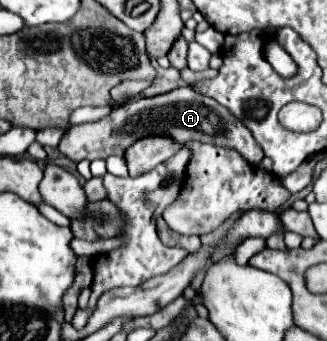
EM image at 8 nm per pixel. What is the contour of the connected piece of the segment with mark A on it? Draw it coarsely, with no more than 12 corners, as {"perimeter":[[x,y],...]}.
{"perimeter":[[191,86],[67,128],[73,162],[125,156],[147,136],[265,156],[225,106]]}

